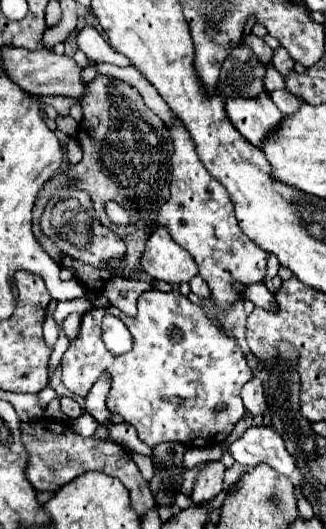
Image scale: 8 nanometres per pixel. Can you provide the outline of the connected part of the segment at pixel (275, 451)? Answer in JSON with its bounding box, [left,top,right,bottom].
[228,427,296,477]

